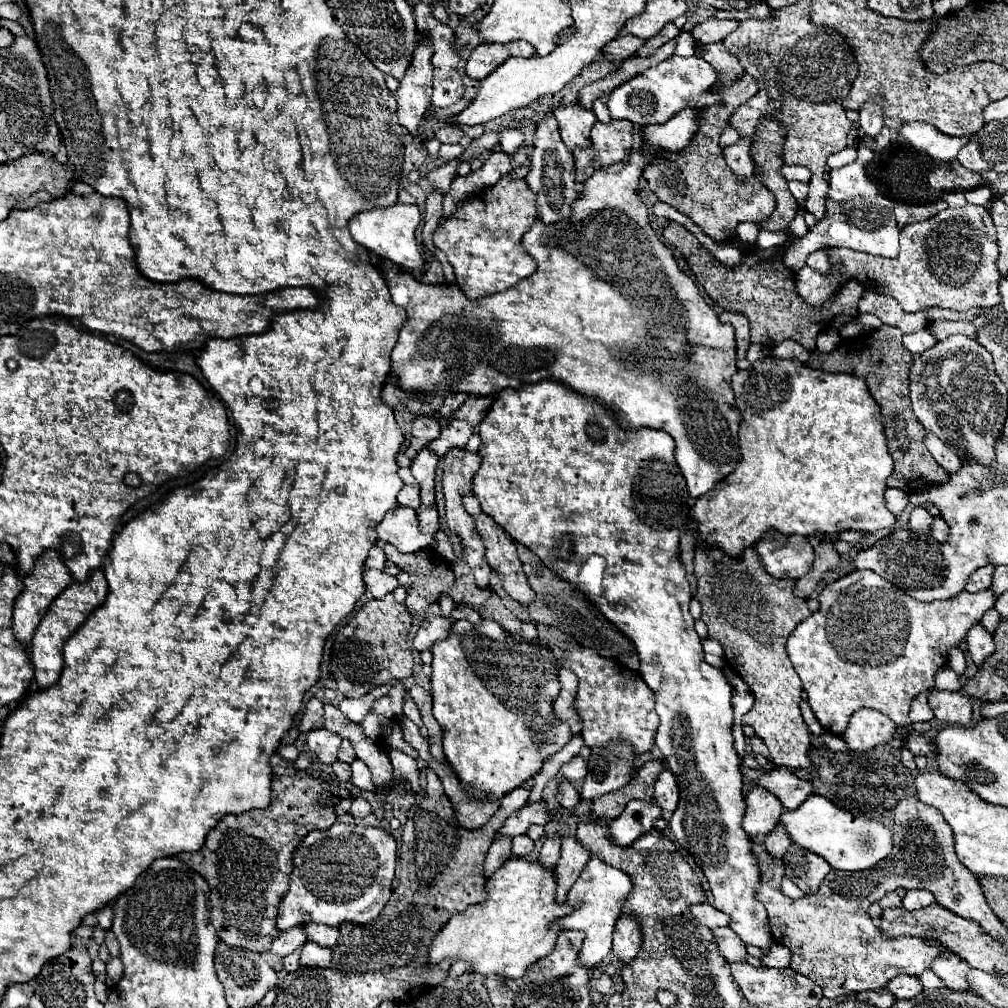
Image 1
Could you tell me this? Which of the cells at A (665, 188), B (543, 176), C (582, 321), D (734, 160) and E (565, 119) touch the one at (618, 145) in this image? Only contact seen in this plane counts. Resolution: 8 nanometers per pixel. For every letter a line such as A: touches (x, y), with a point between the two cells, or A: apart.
A: apart
B: touches (574, 169)
C: touches (610, 165)
D: apart
E: touches (589, 139)

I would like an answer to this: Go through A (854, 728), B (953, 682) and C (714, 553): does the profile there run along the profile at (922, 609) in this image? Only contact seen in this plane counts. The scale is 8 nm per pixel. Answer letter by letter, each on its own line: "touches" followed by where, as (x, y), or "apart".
A: touches (873, 709)
B: touches (935, 674)
C: touches (789, 656)

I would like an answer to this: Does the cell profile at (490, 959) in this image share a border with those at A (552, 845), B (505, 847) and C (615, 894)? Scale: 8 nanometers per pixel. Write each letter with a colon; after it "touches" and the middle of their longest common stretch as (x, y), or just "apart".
A: touches (543, 866)
B: touches (500, 867)
C: touches (565, 915)

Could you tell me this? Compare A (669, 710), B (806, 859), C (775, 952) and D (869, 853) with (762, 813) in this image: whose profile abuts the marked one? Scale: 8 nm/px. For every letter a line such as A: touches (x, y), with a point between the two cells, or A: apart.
A: touches (743, 818)
B: apart
C: apart
D: touches (779, 817)

